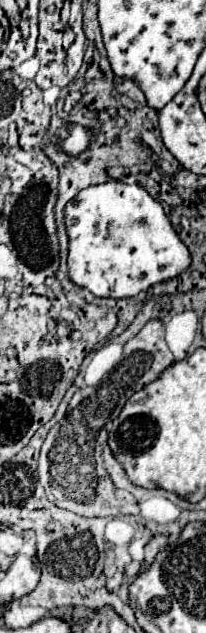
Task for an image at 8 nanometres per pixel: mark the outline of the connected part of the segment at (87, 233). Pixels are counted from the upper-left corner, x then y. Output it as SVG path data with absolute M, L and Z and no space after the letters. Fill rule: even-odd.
M122 181L90 185L66 203L64 219L68 233L68 279L96 297L136 297L140 291L146 291L156 283L178 277L190 265L190 251L178 239L162 205L140 185Z

